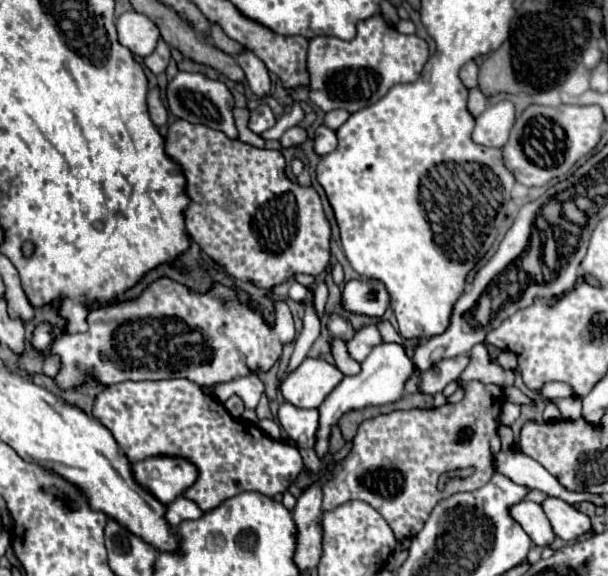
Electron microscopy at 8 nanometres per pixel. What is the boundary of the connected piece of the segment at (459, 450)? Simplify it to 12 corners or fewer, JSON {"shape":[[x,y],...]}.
{"shape":[[503,388],[365,420],[321,482],[413,538],[441,474],[493,474]]}

